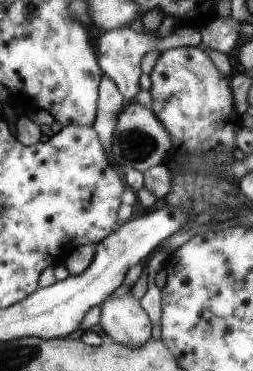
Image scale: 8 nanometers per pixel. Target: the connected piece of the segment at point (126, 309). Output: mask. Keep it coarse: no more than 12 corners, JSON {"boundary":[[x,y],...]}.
{"boundary":[[132,292],[102,304],[107,339],[141,347],[153,322]]}

